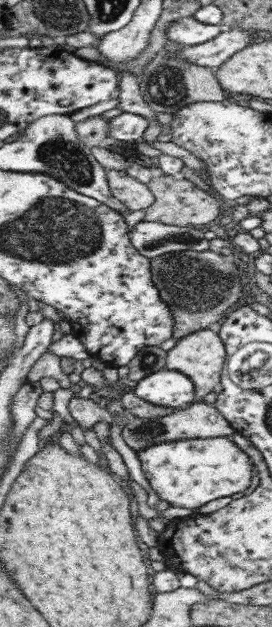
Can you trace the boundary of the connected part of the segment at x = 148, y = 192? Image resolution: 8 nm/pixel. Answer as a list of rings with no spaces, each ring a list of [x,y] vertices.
[[[107,169],[107,178],[112,194],[128,206],[130,212],[146,210],[156,202],[155,194],[148,184],[128,176],[125,171]]]

